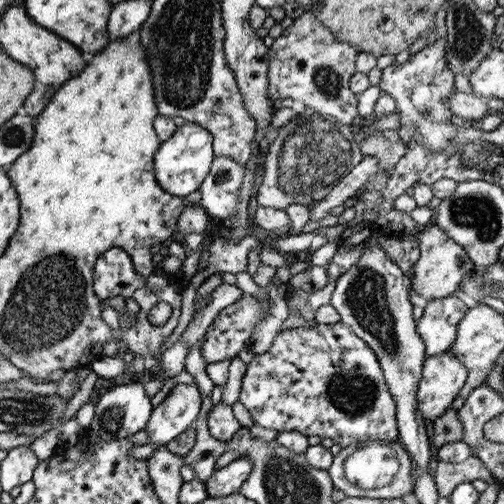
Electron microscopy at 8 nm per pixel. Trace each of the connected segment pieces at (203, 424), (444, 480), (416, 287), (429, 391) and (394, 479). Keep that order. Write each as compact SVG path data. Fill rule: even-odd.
M200 395L201 406L197 412L197 418L190 426L195 428L195 442L191 450L182 456L182 464L186 464L193 470L197 481L205 482L211 476L213 464L220 454L227 451L225 442L215 440L207 429L206 415L211 408L210 395Z
M473 455L455 464L437 461L437 464L433 464L432 471L435 490L444 497L448 497L449 493L461 483L470 483L477 479L483 479L486 484L495 481L491 472Z
M432 221L421 228L416 237L416 246L419 254L418 259L411 265L411 280L406 281L407 284L408 282L411 282L411 289L425 300L441 299L455 294L455 292L459 290L459 286L462 282L470 276L470 270L475 268L474 264L471 264L470 258L464 251L464 248L461 248L460 244L455 244L446 235L446 232L441 231Z
M447 350L423 361L416 388L417 410L424 422L433 422L454 401L466 379L466 368Z
M359 442L359 444L351 444L345 446L332 458L332 463L326 470L329 478L332 480L332 486L342 490L347 496L355 496L357 487L363 489L363 494L375 494L378 499L397 498L402 494L411 491L411 479L409 478L409 470L411 463L410 455L399 442L388 442L379 449L372 447L371 443ZM352 483L352 484L349 484Z

